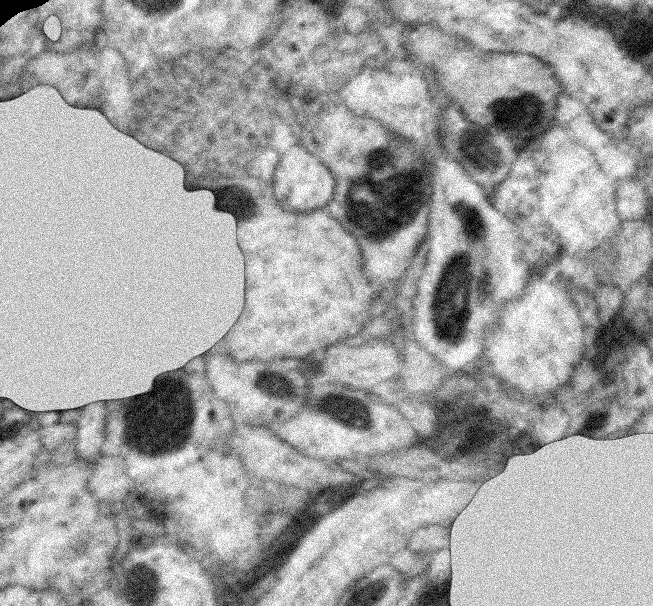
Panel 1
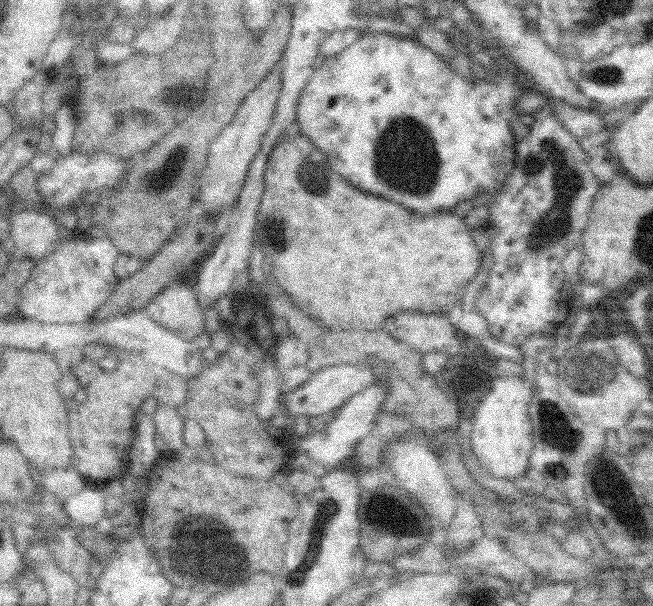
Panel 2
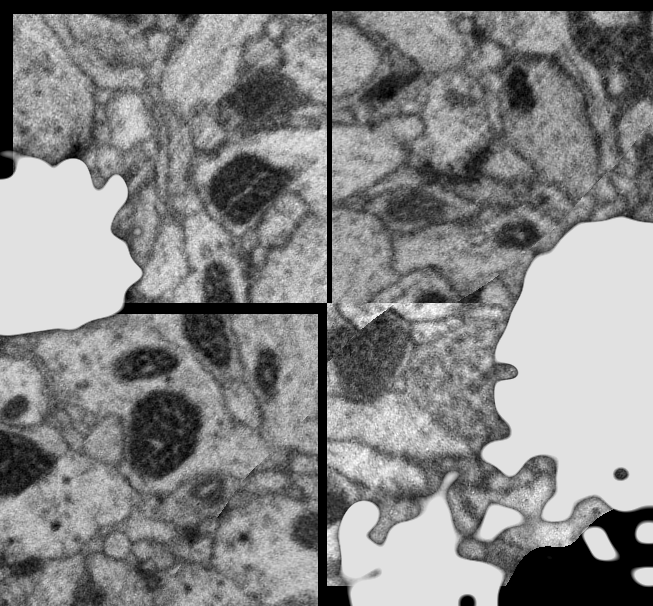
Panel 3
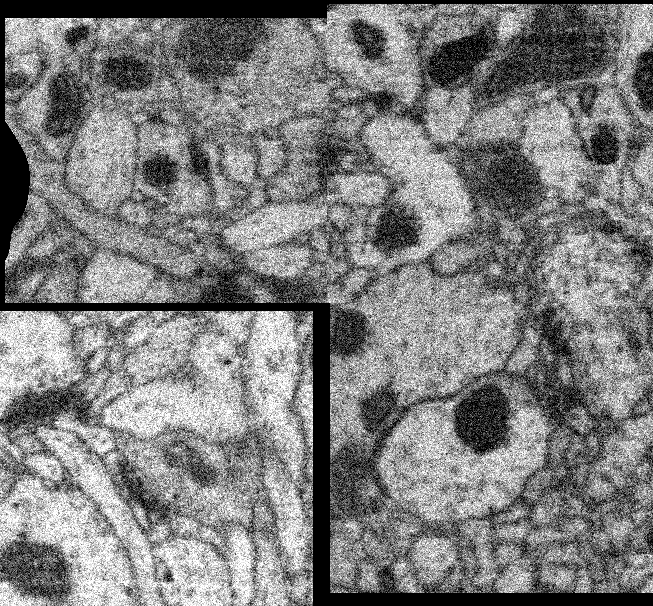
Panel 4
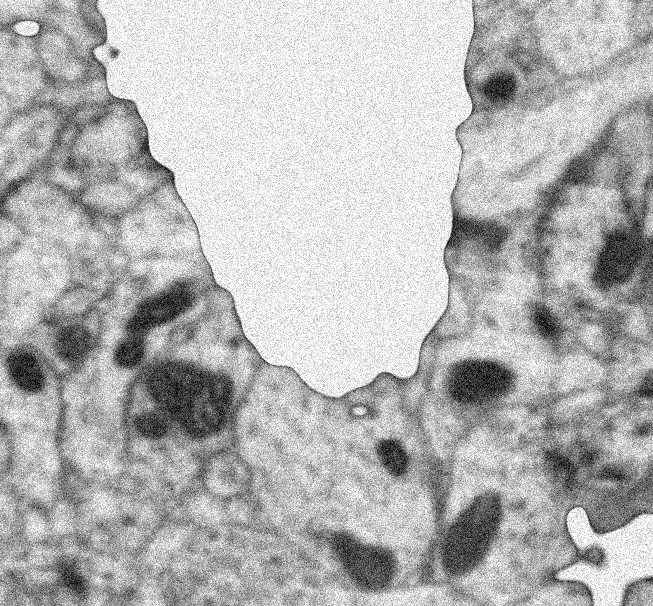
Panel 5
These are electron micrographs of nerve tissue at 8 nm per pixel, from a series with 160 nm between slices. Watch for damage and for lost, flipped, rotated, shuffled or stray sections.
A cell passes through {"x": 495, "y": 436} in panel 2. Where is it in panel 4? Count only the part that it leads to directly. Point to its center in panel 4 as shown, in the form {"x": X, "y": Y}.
{"x": 549, "y": 142}

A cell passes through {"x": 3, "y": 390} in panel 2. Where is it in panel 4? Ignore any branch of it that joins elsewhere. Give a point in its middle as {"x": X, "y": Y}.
{"x": 101, "y": 163}

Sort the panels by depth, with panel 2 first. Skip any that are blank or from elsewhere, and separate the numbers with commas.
2, 4, 3, 1, 5

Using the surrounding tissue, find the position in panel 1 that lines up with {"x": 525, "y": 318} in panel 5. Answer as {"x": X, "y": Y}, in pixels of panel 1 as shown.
{"x": 180, "y": 507}

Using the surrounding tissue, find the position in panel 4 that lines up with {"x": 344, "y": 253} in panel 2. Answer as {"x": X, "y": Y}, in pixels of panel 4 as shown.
{"x": 422, "y": 320}

